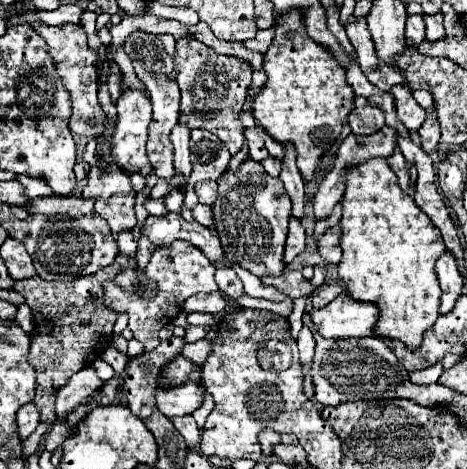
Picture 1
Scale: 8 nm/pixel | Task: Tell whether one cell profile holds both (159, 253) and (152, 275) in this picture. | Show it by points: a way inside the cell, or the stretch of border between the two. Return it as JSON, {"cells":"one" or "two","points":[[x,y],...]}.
{"cells":"one","points":[[155,264]]}

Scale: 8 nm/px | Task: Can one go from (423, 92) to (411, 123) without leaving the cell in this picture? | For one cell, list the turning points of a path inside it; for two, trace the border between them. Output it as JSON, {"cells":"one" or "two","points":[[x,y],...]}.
{"cells":"two","points":[[413,91],[413,96],[415,100],[418,102],[418,104],[420,104],[422,108],[428,110],[429,112]]}

